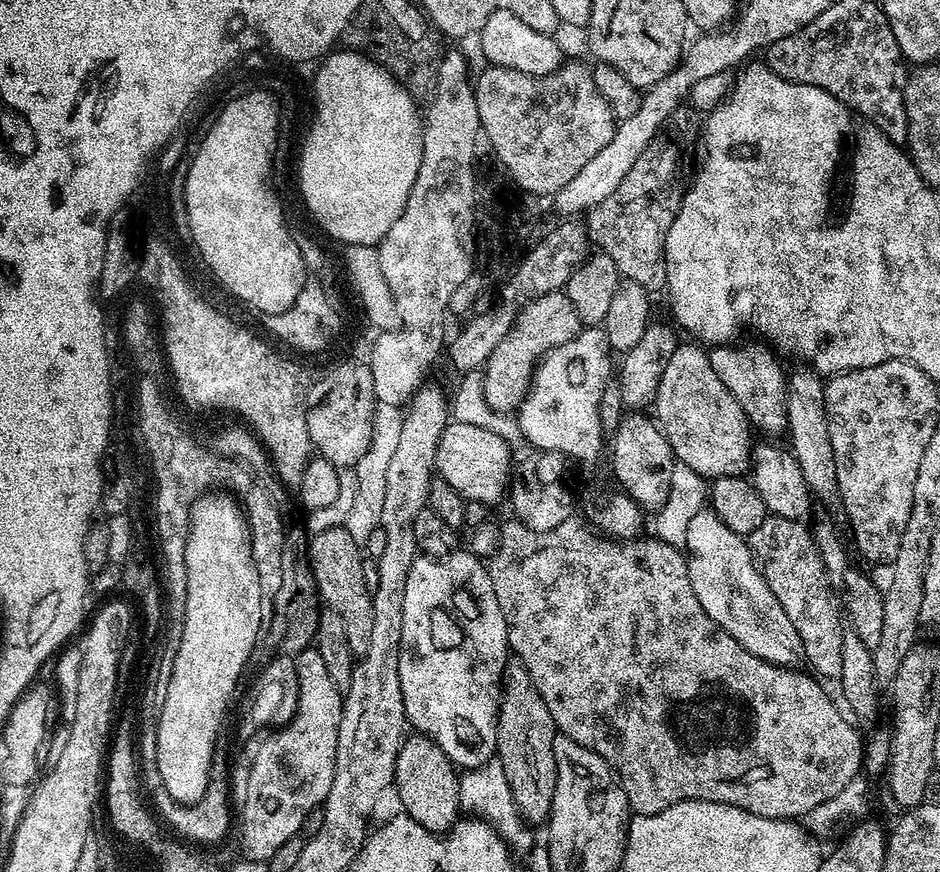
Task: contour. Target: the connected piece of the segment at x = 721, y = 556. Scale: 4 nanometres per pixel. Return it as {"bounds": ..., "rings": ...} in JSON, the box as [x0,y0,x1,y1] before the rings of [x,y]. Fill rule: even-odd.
{"bounds":[684,510,805,668],"rings":[[[702,510],[690,518],[684,548],[690,586],[718,627],[759,660],[791,668],[805,659],[798,632],[767,585],[745,537],[730,530],[716,512]]]}

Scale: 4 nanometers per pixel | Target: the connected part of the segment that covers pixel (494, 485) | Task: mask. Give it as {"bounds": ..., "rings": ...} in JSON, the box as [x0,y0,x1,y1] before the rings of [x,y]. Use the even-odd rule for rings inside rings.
{"bounds":[436,422,514,506],"rings":[[[449,422],[438,442],[436,472],[439,479],[448,483],[465,501],[477,500],[495,506],[503,496],[505,499],[510,473],[514,468],[512,458],[514,452],[498,434],[492,434],[480,426],[467,425],[465,422]]]}

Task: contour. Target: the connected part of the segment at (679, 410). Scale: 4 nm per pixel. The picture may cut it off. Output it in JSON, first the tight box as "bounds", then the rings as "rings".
{"bounds":[654,343,754,481],"rings":[[[681,343],[672,351],[670,362],[666,362],[666,370],[662,370],[662,382],[658,382],[654,401],[655,419],[666,434],[677,461],[690,466],[690,470],[694,470],[709,481],[731,476],[747,477],[752,466],[754,429],[748,423],[742,406],[738,406],[734,394],[730,394],[730,390],[722,386],[718,374],[714,374],[714,366],[710,366],[708,352],[699,343],[687,343]]]}

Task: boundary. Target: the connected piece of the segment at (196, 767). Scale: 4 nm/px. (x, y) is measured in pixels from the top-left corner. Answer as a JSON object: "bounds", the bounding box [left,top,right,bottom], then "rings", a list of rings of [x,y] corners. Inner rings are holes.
{"bounds":[154,492,259,798],"rings":[[[212,492],[200,496],[191,511],[191,524],[188,530],[188,569],[186,570],[186,610],[184,611],[184,625],[182,626],[182,638],[178,646],[177,656],[174,658],[174,670],[170,678],[170,686],[166,690],[166,702],[161,710],[158,721],[155,723],[154,739],[156,738],[156,772],[161,776],[163,791],[170,790],[177,798],[191,790],[197,795],[202,790],[202,780],[208,777],[208,757],[210,755],[210,738],[216,733],[217,719],[219,716],[229,715],[228,703],[232,698],[228,692],[232,692],[239,682],[239,676],[243,674],[247,660],[251,658],[256,646],[254,638],[257,637],[257,625],[259,624],[259,582],[258,574],[254,570],[254,554],[252,553],[252,532],[248,527],[248,517],[243,507],[236,508],[235,499],[227,500],[226,497]]]}

